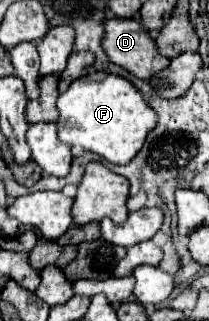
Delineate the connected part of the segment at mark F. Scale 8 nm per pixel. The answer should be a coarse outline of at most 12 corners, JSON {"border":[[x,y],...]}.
{"border":[[106,71],[58,97],[58,139],[114,165],[158,121],[130,81]]}

